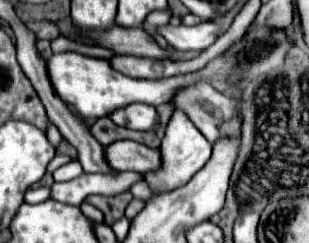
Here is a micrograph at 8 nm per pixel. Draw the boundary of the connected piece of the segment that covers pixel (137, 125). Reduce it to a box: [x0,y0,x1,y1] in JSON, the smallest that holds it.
[111,103,159,131]

